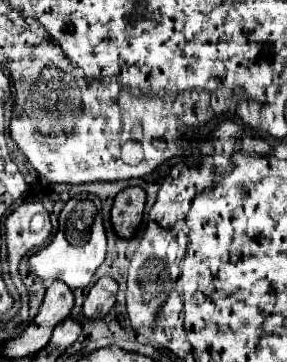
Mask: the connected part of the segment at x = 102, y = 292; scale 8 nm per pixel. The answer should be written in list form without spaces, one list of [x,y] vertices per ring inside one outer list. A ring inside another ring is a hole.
[[[106,276],[100,278],[90,288],[90,292],[82,304],[82,316],[90,318],[90,320],[104,318],[116,302],[116,292],[118,292],[118,284],[112,278],[106,278]]]

